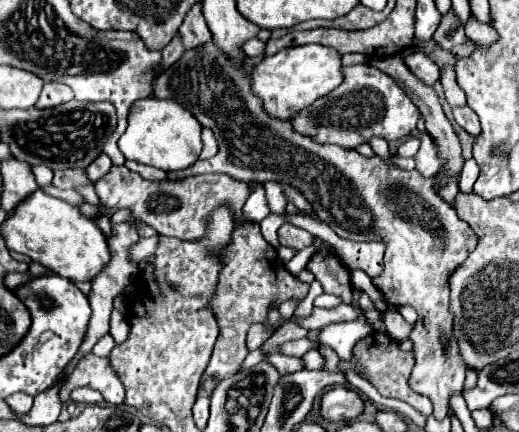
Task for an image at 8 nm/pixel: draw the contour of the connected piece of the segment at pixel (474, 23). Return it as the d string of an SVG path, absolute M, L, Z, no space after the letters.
M470 18L468 24L464 26L466 30L466 36L474 42L474 44L490 44L499 39L498 33L493 27L488 24L482 24L478 22L476 18Z

